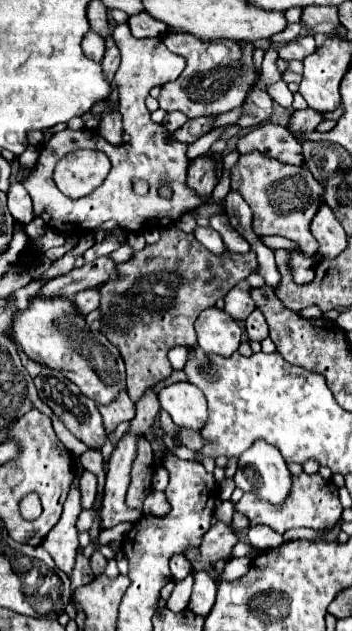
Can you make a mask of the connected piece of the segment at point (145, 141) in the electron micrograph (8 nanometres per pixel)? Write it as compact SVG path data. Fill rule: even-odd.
M127 23L117 25L111 37L121 51L121 65L115 75L115 83L121 87L119 111L123 115L123 129L125 129L125 133L129 133L131 141L113 145L113 143L107 143L107 139L103 139L93 129L73 131L73 129L65 127L63 131L53 133L51 139L45 145L41 145L35 167L21 181L33 199L35 215L41 217L47 223L47 227L53 227L55 231L61 231L65 235L67 233L79 235L83 231L103 227L105 221L115 221L117 227L121 227L125 231L133 231L133 233L139 233L139 231L143 233L153 227L163 229L163 227L175 223L187 211L203 205L203 197L187 185L187 167L189 167L187 143L173 139L173 133L163 123L153 123L151 113L145 107L145 97L149 95L151 87L177 79L183 73L187 61L183 59L183 55L171 53L159 37L135 39L131 35ZM79 149L107 151L107 157L111 161L111 171L105 177L105 181L91 195L85 195L81 199L69 199L57 189L57 185L53 181L53 169L55 169L57 161L63 159L69 151L79 151ZM135 177L149 181L151 187L145 197L139 197L133 193ZM159 179L173 181L173 199L163 199L159 195L159 191L157 191Z

